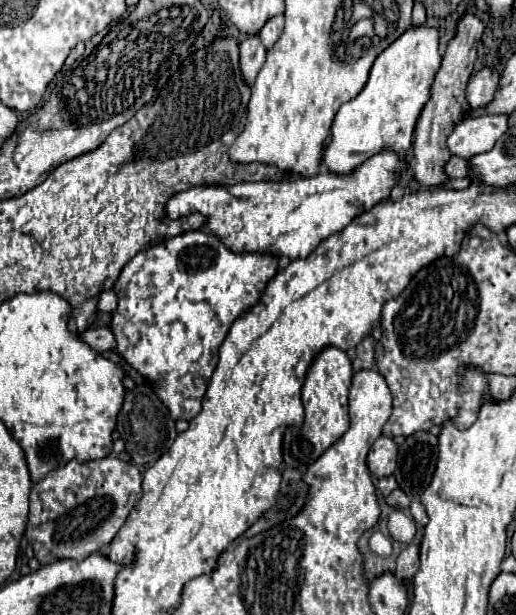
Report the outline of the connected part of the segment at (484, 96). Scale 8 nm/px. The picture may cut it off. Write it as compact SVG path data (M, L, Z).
M482 67L478 73L474 73L466 87L466 99L470 107L484 107L492 101L492 95L496 91L500 73L492 67Z

